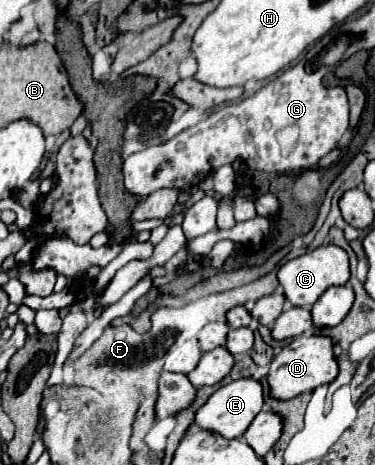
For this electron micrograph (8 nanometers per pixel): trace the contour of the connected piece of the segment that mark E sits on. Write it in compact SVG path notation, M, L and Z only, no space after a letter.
M248 377L248 379L238 379L232 381L224 387L220 387L208 401L206 405L196 413L196 421L194 425L198 429L208 429L214 433L224 435L226 439L242 439L248 425L254 421L256 413L262 411L262 385L260 381Z

